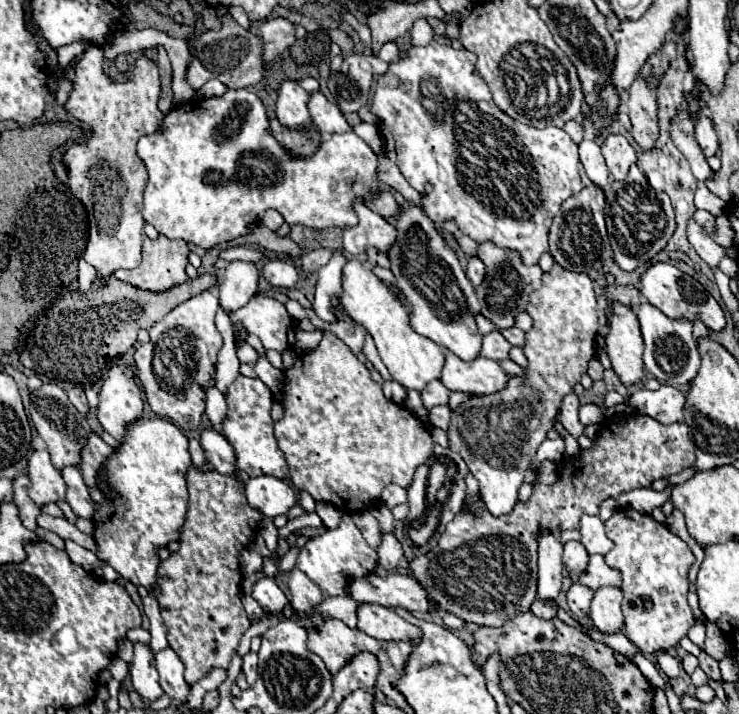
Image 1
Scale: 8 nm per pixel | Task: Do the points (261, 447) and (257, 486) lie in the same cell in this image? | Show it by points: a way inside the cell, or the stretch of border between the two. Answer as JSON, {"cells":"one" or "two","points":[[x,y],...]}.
{"cells":"two","points":[[246,477],[257,477],[267,475],[277,477],[278,479],[286,480]]}

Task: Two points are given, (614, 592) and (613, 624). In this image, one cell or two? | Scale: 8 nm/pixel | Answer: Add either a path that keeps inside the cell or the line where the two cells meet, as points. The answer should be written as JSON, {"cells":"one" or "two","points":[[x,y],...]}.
{"cells":"one","points":[[604,601]]}

